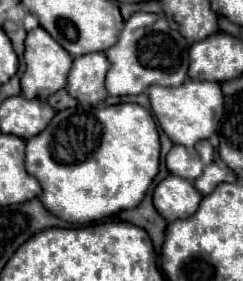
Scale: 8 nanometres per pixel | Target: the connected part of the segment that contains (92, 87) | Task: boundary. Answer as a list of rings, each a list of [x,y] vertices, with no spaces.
[[[105,53],[75,57],[67,83],[69,95],[81,103],[89,103],[89,105],[101,103],[107,97],[105,91],[107,69],[109,69],[109,61]]]

